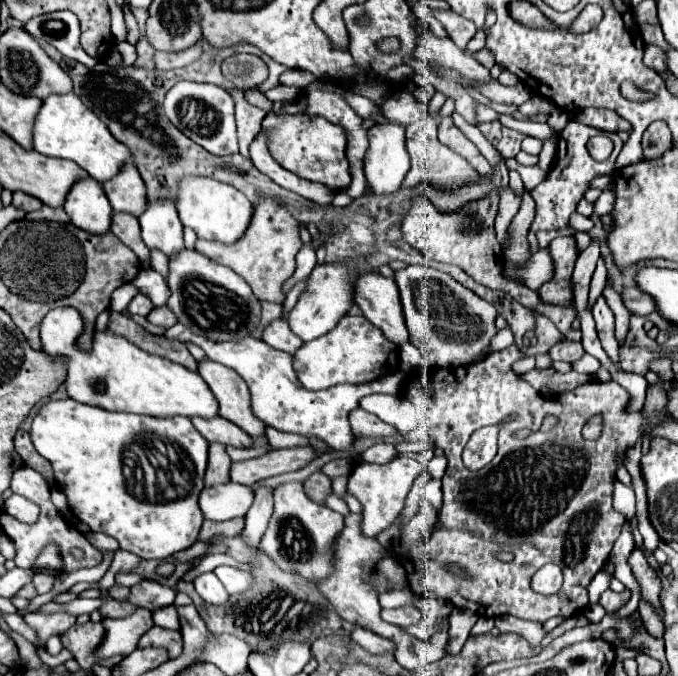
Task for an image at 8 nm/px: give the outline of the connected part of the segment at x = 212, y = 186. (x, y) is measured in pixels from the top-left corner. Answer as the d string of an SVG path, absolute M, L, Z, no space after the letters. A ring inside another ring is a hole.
M184 176L178 186L176 194L176 210L184 226L192 228L198 238L204 240L218 240L218 242L236 242L244 230L246 224L250 224L252 214L252 202L234 186L218 182L214 178L202 178L202 176Z

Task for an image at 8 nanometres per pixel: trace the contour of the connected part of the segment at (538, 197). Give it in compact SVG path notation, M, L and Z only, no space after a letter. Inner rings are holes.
M572 120L562 132L560 132L560 138L558 138L558 150L556 150L556 162L552 164L548 176L544 182L540 182L534 190L532 190L532 198L536 200L536 218L530 226L532 232L538 232L538 230L564 230L564 228L570 228L570 214L576 212L576 206L578 202L584 198L590 182L596 178L596 176L604 176L608 174L610 170L614 170L614 162L616 162L616 156L618 152L622 150L622 140L616 136L616 134L604 134L608 136L612 142L614 142L614 150L612 154L604 160L604 162L596 162L590 154L588 154L588 140L592 136L598 136L602 134L600 130L594 130L590 126L584 126L576 120Z

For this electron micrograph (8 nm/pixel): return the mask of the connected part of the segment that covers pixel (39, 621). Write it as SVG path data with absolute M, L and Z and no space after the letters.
M32 612L24 616L28 626L32 626L40 640L46 642L52 634L62 634L62 630L70 628L76 622L76 616L70 612Z

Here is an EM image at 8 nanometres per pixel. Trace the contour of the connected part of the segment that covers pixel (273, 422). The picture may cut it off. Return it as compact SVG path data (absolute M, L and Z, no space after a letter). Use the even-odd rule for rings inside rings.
M174 324L166 330L168 338L178 338L182 342L194 342L198 344L206 356L214 362L220 362L228 368L232 368L242 380L248 384L250 396L252 396L252 414L262 420L266 426L272 426L280 432L294 432L306 438L320 438L336 452L350 452L354 446L354 434L348 424L348 414L358 406L360 398L366 394L398 394L404 382L404 372L388 374L386 378L376 378L374 382L358 384L358 386L332 386L318 392L300 390L294 368L292 368L292 356L288 352L280 352L272 346L268 346L264 340L244 336L240 340L232 342L214 342L204 336L198 336L190 332L184 324Z

